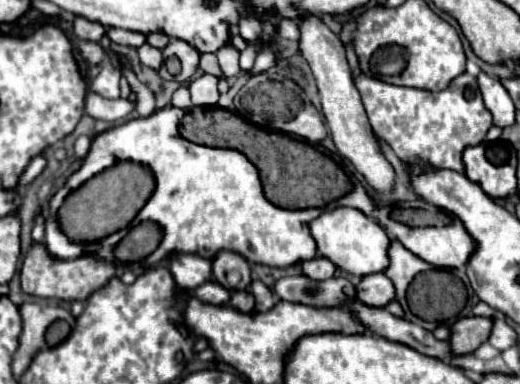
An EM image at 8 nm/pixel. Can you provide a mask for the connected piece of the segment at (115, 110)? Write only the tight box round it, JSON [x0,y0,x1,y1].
[85,91,135,121]

